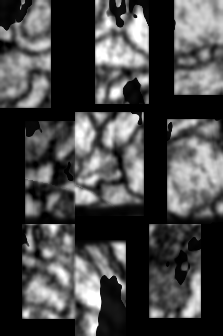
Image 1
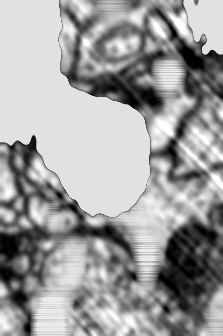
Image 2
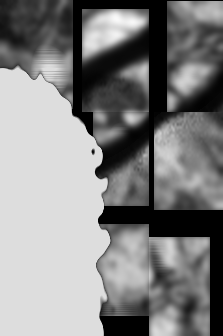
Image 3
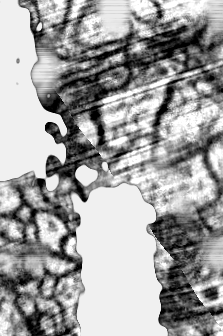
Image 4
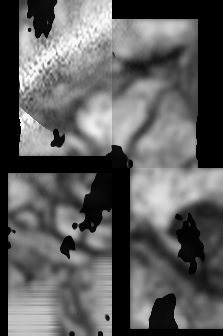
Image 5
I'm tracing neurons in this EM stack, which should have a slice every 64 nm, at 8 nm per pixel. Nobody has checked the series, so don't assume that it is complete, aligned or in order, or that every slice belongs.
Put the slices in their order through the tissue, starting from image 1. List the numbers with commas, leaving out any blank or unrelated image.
1, 3, 5, 4, 2

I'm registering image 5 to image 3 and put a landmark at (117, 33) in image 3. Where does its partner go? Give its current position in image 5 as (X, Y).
(141, 102)

